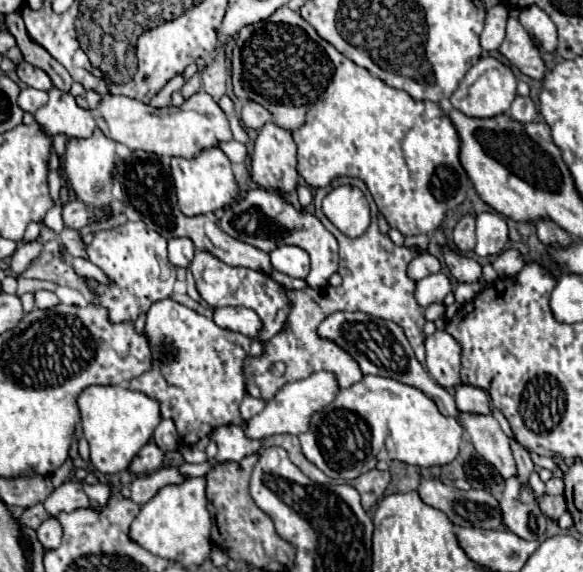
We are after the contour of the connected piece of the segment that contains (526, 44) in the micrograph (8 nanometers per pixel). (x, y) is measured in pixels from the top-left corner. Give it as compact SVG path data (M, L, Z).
M511 17L507 21L507 35L501 47L497 49L511 65L515 65L521 73L533 77L533 79L543 79L547 67L541 59L539 49L535 49L531 37L527 31L521 27L517 17Z

